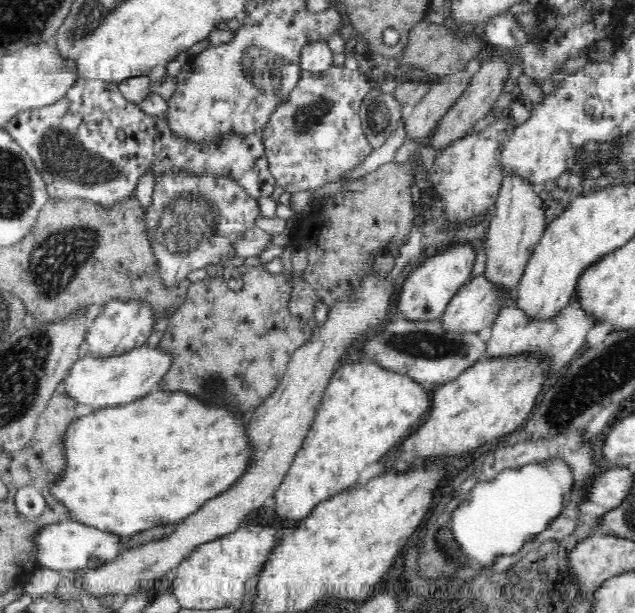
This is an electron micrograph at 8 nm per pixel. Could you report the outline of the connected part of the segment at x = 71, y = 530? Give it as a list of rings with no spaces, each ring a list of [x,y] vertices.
[[[71,519],[69,521],[62,521],[59,524],[52,524],[45,527],[36,540],[39,543],[37,546],[38,561],[41,568],[55,569],[61,573],[75,573],[83,570],[99,570],[103,565],[115,561],[122,555],[126,549],[125,540],[115,533],[109,531],[100,531],[91,525],[84,525],[79,521]]]

